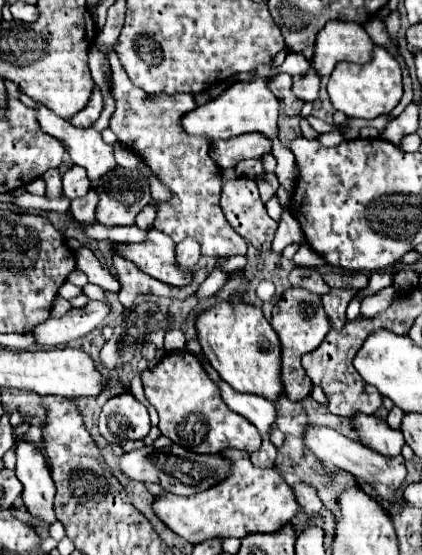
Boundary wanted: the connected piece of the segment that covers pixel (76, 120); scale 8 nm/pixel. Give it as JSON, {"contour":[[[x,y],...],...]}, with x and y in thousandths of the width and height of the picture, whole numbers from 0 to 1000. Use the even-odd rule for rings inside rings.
{"contour":[[[227,153],[223,164],[218,164],[218,171],[213,171],[209,189],[204,189],[194,200],[185,200],[166,218],[171,218],[180,229],[204,232],[204,229],[213,229],[213,225],[237,211],[237,200],[242,200],[242,168],[237,168],[237,157]]]}

